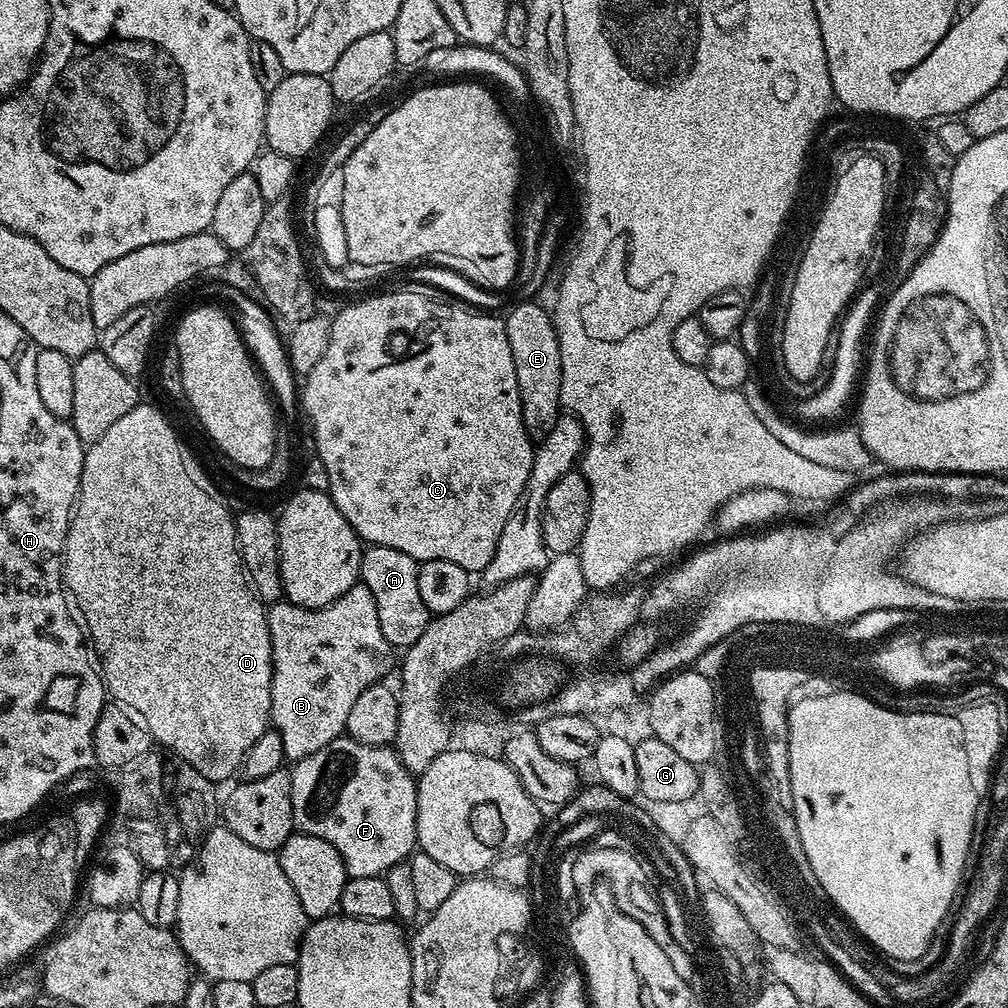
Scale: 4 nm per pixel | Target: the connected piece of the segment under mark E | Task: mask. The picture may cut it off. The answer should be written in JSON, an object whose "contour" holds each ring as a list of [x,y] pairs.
{"contour":[[[522,300],[504,321],[510,350],[514,357],[519,402],[522,404],[523,426],[534,442],[542,441],[554,430],[562,415],[561,396],[561,347],[558,346],[555,321],[534,300]]]}

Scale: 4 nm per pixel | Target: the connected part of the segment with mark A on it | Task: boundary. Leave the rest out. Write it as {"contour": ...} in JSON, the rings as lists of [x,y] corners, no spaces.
{"contour":[[[381,544],[365,547],[360,558],[360,580],[368,587],[370,594],[374,594],[382,634],[396,650],[406,650],[418,642],[430,619],[426,602],[422,602],[422,594],[418,591],[419,569],[420,564],[410,554],[402,554],[402,550]]]}

